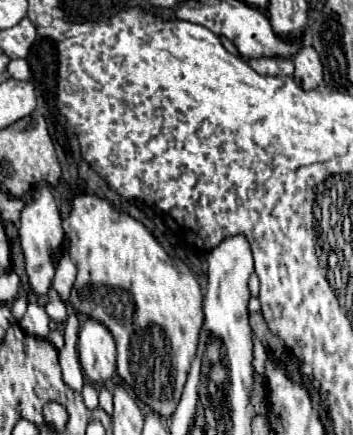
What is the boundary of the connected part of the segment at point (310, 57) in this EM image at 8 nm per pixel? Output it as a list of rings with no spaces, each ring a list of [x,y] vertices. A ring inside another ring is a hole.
[[[303,46],[301,52],[297,52],[297,56],[293,58],[295,64],[295,74],[293,80],[303,88],[303,90],[313,90],[321,84],[323,80],[323,66],[321,60],[315,52],[313,46]]]

